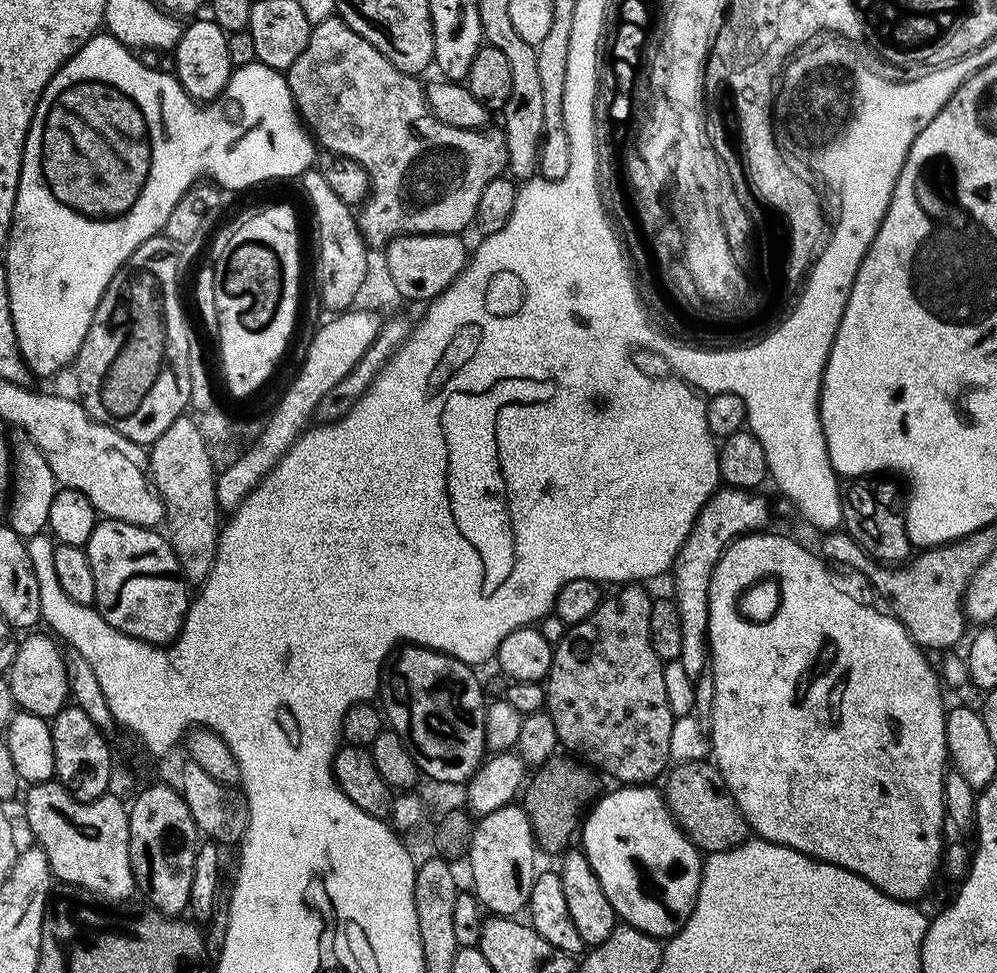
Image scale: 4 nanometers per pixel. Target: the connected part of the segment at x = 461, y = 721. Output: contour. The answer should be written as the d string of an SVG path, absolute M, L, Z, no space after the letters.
M419 646L401 647L384 662L378 693L383 715L391 731L406 737L414 762L429 781L463 784L471 779L485 759L483 722L486 699L480 689L479 678L472 672L475 672L473 665L463 664L445 652L435 652L433 648Z

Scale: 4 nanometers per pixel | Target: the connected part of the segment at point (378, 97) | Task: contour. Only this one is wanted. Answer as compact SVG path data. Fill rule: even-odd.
M335 14L327 16L326 19L312 25L310 42L306 42L306 50L302 50L302 54L298 54L296 61L286 70L286 75L288 85L292 91L292 100L296 104L297 113L301 121L310 129L311 135L318 141L319 147L330 152L335 152L338 156L350 158L367 170L370 191L367 200L364 201L358 212L361 221L400 220L403 216L408 216L404 220L403 228L403 231L408 234L435 234L437 232L463 233L463 228L466 226L469 227L472 224L474 210L478 210L478 197L482 195L483 188L489 182L494 182L494 178L501 176L505 169L507 169L508 151L506 150L503 131L496 130L496 132L488 132L489 130L481 130L479 128L462 130L461 128L444 124L437 116L432 115L432 111L428 108L425 89L422 87L422 84L420 88L419 82L416 81L419 79L415 75L403 72L394 67L381 52L374 50L374 46L370 46L370 42L366 42L366 38L354 34L354 30L350 30L350 26L346 26L346 22Z

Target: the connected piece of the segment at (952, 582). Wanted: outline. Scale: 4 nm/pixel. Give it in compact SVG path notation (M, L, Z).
M967 539L952 540L948 544L939 544L937 548L917 551L911 559L899 566L879 569L877 594L888 603L887 611L895 616L896 621L921 649L940 647L941 650L952 650L957 647L956 640L964 636L964 591L980 565L979 559L968 560L972 556L968 543Z

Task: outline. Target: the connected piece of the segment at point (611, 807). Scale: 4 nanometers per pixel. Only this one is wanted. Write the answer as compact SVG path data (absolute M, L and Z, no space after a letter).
M620 786L617 789L617 792L604 792L583 817L584 857L590 862L610 906L623 923L657 938L671 938L690 918L696 905L702 853L673 820L663 795L657 789L655 792L655 787Z

